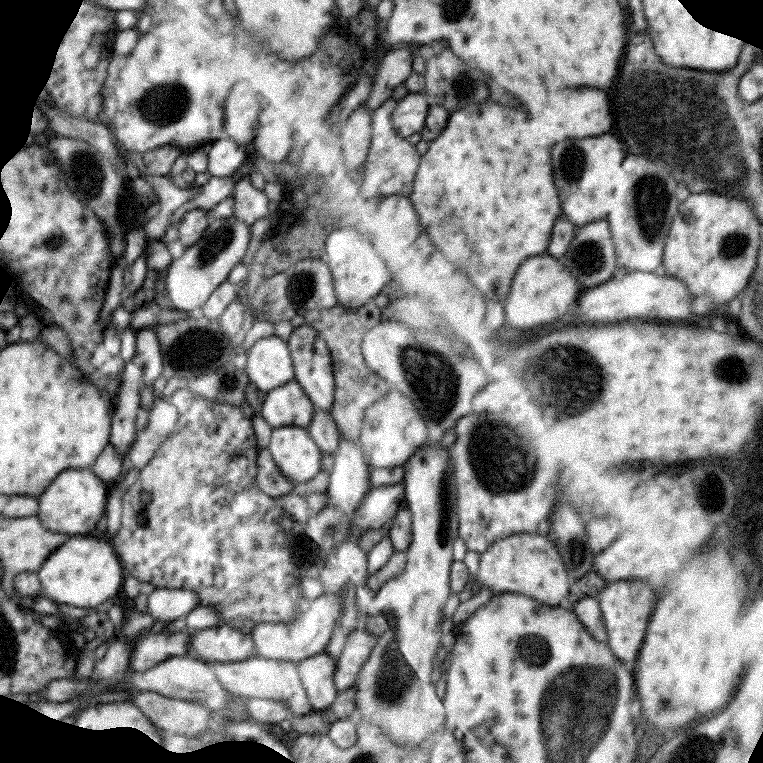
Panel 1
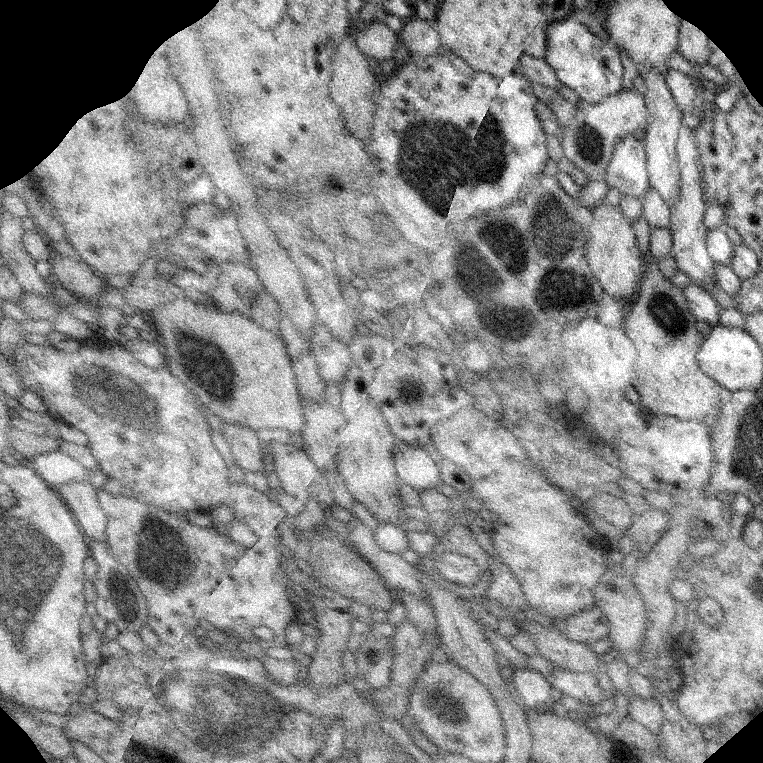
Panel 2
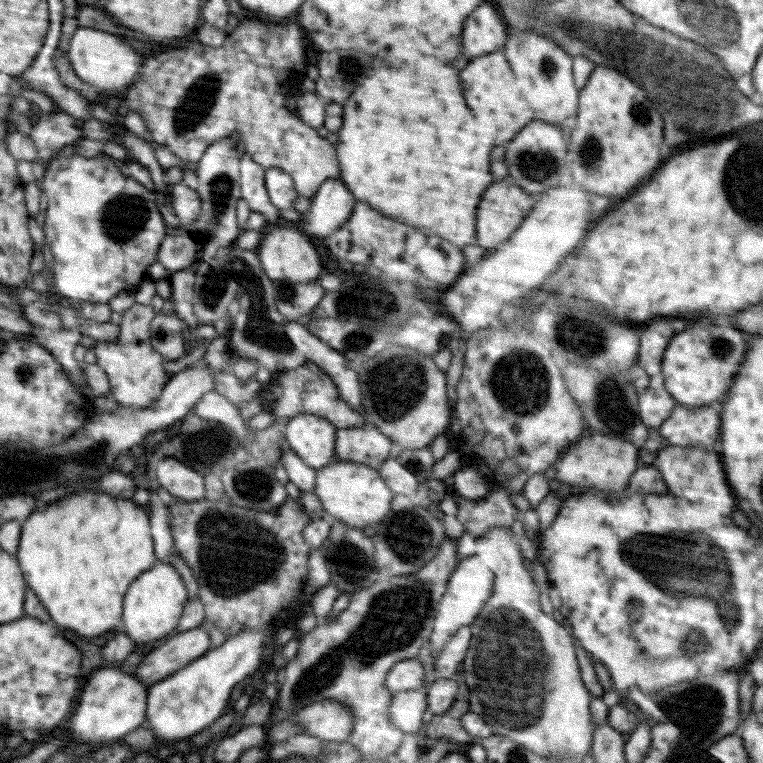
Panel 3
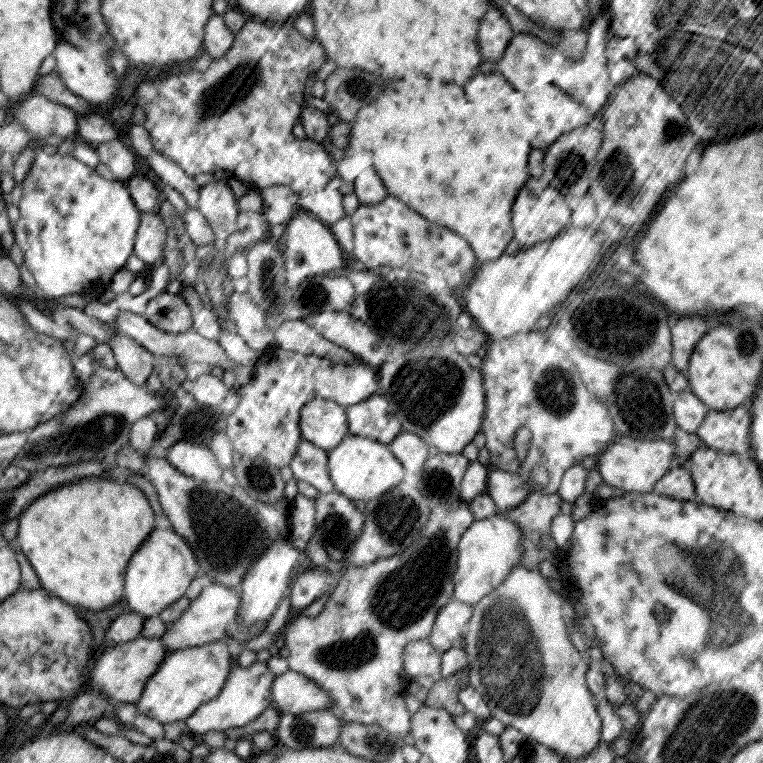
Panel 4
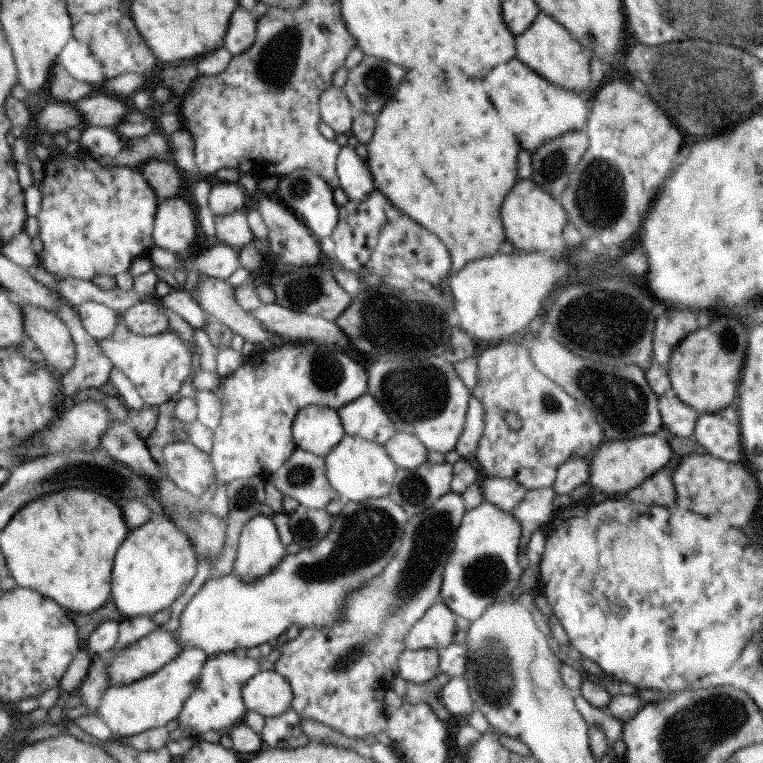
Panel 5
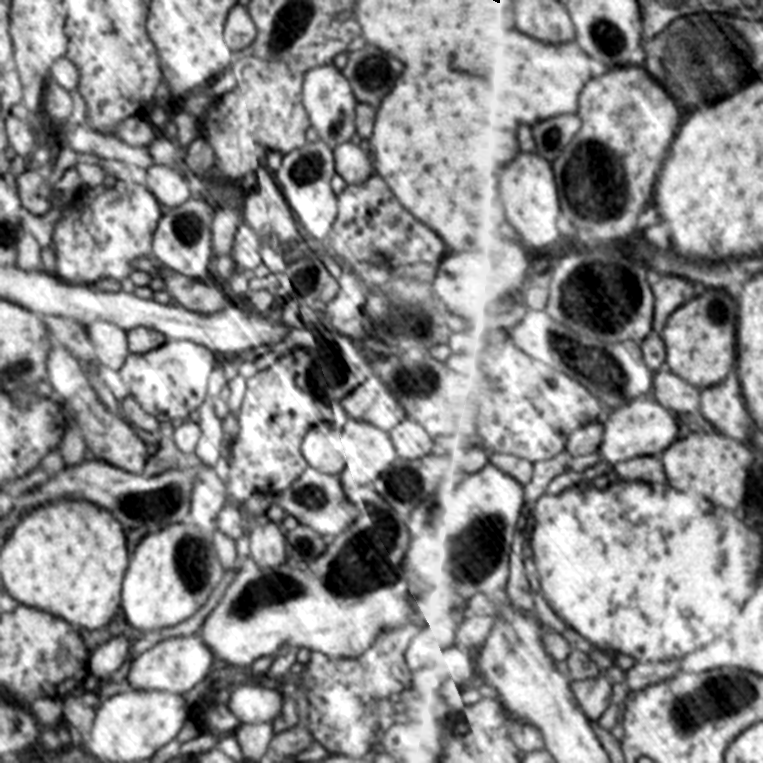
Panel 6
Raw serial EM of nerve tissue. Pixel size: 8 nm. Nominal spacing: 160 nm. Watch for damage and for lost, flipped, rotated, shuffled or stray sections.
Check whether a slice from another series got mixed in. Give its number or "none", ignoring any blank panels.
2

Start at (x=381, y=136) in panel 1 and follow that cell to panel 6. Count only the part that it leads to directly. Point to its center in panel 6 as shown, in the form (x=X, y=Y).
(x=258, y=96)

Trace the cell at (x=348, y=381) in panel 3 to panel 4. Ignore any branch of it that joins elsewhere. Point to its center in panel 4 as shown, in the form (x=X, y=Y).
(x=296, y=336)

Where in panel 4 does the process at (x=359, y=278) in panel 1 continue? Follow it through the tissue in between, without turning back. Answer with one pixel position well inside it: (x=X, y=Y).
(x=312, y=250)

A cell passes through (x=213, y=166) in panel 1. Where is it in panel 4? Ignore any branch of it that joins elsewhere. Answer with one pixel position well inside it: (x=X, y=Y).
(x=149, y=247)

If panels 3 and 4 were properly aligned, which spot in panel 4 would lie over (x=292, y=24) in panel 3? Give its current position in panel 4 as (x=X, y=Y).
(x=291, y=44)

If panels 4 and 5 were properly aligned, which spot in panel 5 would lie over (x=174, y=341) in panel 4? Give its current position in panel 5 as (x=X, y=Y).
(x=159, y=348)

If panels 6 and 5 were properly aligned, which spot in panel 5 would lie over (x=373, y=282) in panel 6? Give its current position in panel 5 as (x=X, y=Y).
(x=379, y=288)

